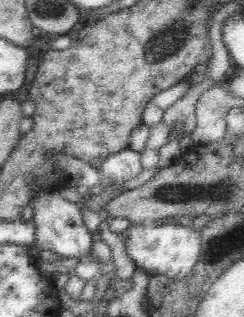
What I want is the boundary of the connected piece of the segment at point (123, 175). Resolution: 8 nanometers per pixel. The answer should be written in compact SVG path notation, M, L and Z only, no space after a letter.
M130 147L108 155L100 168L102 177L123 183L135 180L145 170L140 152Z

